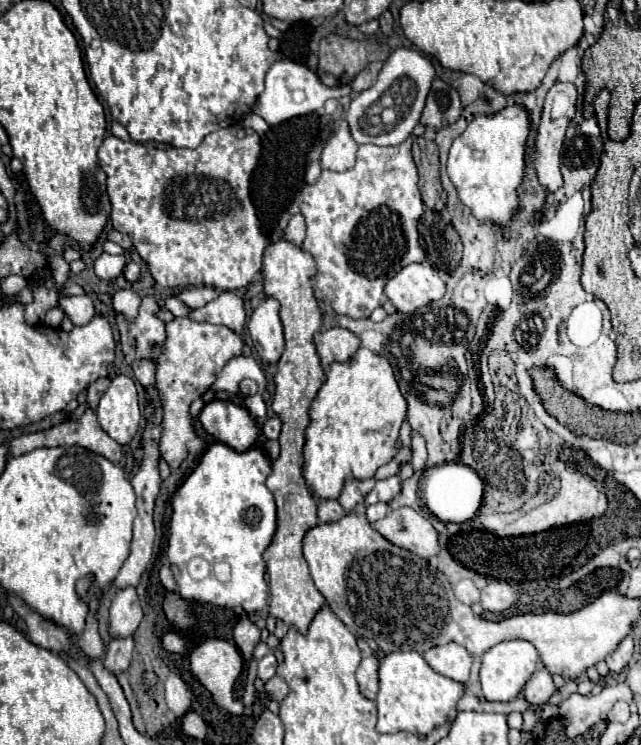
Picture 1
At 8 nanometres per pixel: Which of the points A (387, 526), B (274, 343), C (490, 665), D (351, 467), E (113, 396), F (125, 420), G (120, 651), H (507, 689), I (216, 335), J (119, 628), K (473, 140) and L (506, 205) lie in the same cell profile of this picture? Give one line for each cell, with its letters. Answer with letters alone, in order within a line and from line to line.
A
B
C H
D
E F
G
I
J
K L

